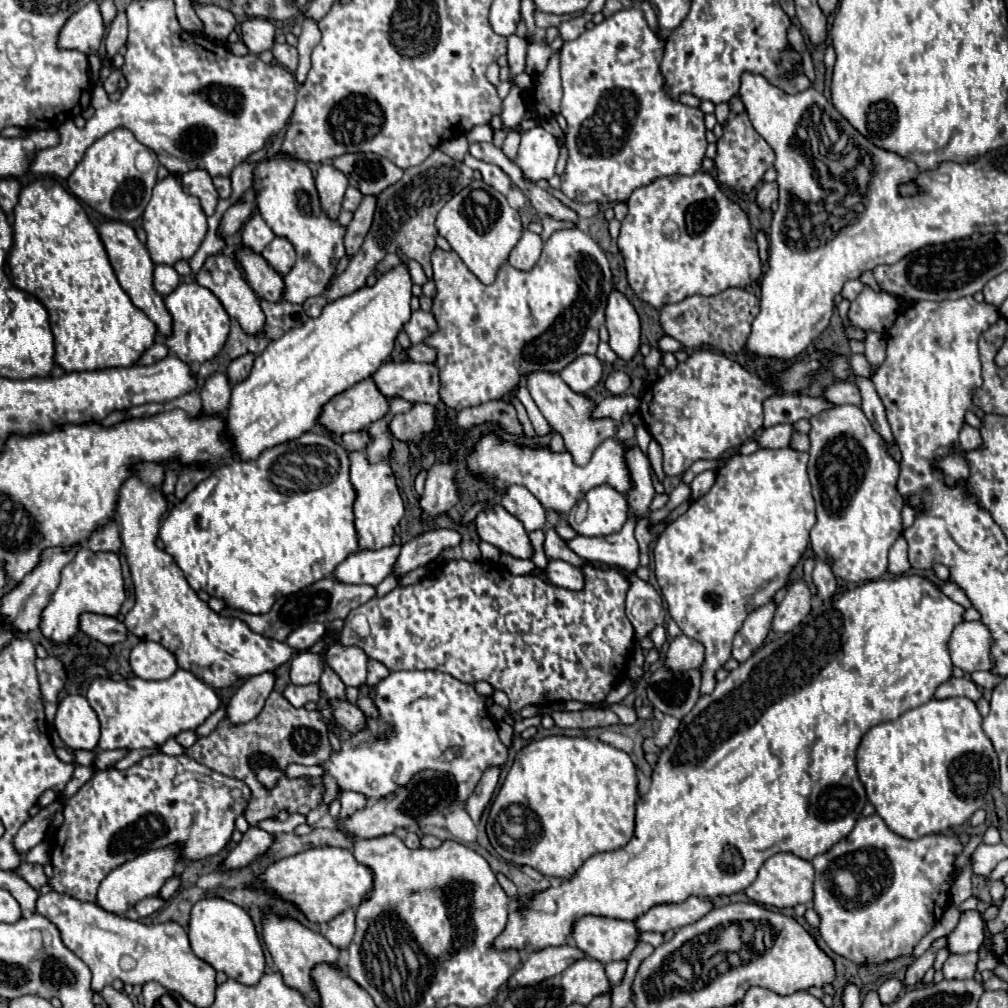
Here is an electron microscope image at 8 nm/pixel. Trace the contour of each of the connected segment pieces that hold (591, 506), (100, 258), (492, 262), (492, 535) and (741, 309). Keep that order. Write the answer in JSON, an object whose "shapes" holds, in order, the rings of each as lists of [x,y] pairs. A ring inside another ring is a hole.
{"shapes":[[[[592,488],[584,500],[588,502],[588,514],[582,522],[574,520],[574,510],[568,516],[568,524],[582,536],[608,536],[618,532],[628,518],[626,496],[620,496],[614,488]]],[[[36,180],[20,192],[20,200],[14,208],[14,246],[8,258],[8,266],[14,286],[36,296],[46,306],[56,340],[54,360],[66,372],[132,366],[154,344],[158,332],[156,324],[144,316],[144,312],[140,312],[132,304],[130,296],[122,290],[108,262],[96,226],[88,220],[82,204],[56,180]]],[[[478,182],[478,186],[474,186],[474,184],[466,186],[450,202],[446,202],[436,218],[436,228],[438,228],[438,234],[448,240],[452,250],[460,256],[460,260],[468,266],[468,270],[482,284],[492,284],[496,280],[500,266],[508,262],[510,250],[518,244],[518,240],[522,236],[522,222],[520,222],[518,210],[510,208],[504,194],[496,192],[494,188],[490,188],[488,184],[482,184],[482,182]],[[480,186],[490,196],[488,206],[478,204],[472,198],[472,190],[480,188]]],[[[500,504],[490,506],[486,512],[480,512],[476,516],[476,530],[484,542],[496,546],[504,554],[522,560],[530,560],[534,554],[534,546],[528,538],[526,528]]],[[[728,288],[714,296],[686,296],[676,304],[666,304],[658,308],[662,330],[676,338],[682,346],[694,348],[712,348],[724,354],[736,354],[746,346],[746,340],[752,330],[752,320],[760,312],[758,298],[744,288]]]]}

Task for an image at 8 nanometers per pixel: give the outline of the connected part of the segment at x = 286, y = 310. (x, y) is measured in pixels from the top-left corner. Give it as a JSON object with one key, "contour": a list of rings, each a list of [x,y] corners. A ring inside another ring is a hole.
{"contour":[[[260,298],[260,308],[266,316],[264,331],[270,341],[278,339],[292,328],[302,326],[308,320],[306,312],[298,304],[288,304],[288,302],[272,304]]]}

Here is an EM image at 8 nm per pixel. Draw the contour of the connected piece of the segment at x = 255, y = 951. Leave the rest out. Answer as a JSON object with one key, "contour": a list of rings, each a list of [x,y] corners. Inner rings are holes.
{"contour":[[[206,898],[194,904],[190,918],[190,946],[198,958],[208,962],[214,970],[224,970],[228,978],[252,986],[264,974],[264,952],[248,912],[222,898]]]}

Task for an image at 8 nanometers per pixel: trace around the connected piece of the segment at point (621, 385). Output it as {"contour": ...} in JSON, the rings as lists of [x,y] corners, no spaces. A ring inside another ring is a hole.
{"contour":[[[612,372],[606,380],[606,388],[612,394],[624,394],[630,388],[630,376],[626,372]]]}

